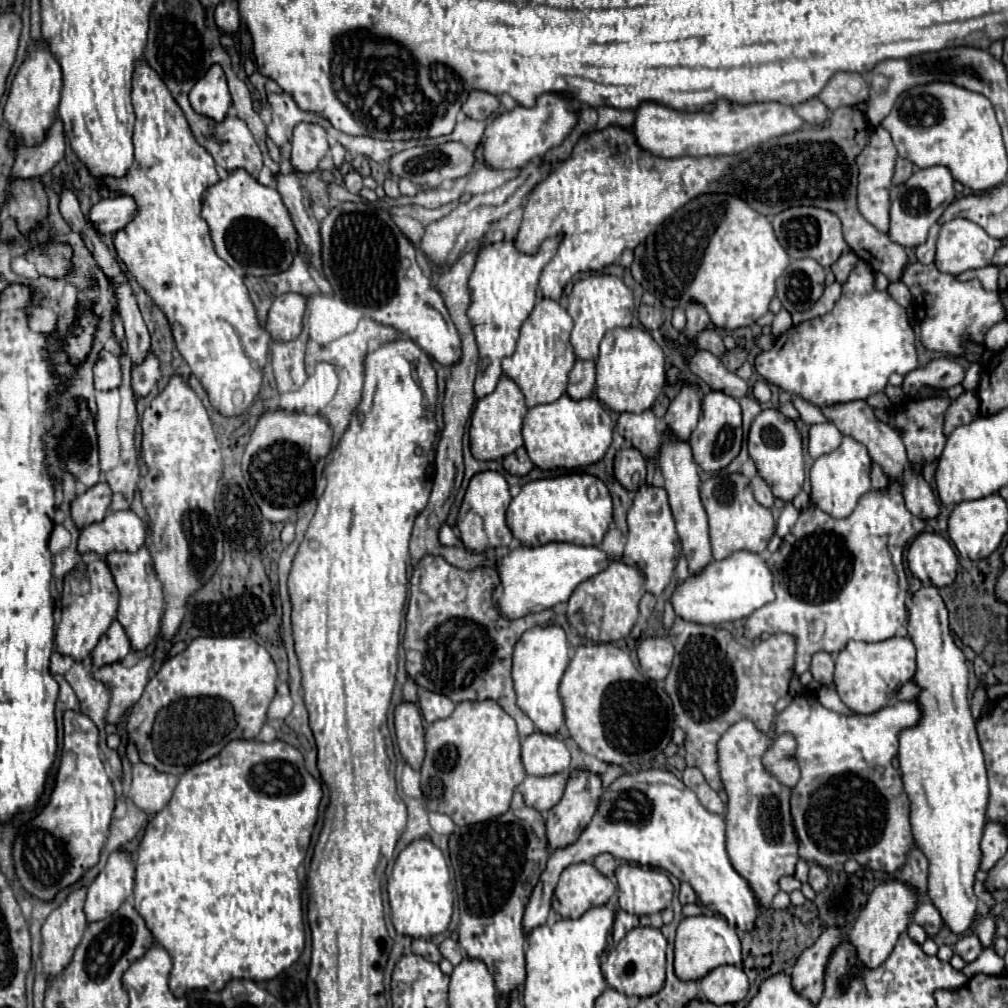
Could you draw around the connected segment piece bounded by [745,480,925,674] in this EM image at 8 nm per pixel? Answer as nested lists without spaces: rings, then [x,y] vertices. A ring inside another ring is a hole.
[[[891,480],[885,490],[871,490],[863,494],[855,512],[847,518],[833,518],[821,512],[815,504],[809,504],[809,508],[799,514],[799,520],[783,538],[781,546],[767,560],[775,580],[775,600],[755,610],[747,618],[745,638],[753,640],[761,634],[793,634],[797,638],[795,674],[803,674],[805,670],[809,670],[811,656],[815,652],[823,650],[829,654],[837,654],[847,646],[849,640],[881,642],[893,638],[899,626],[903,626],[907,620],[907,606],[905,594],[897,586],[897,572],[891,564],[891,544],[901,542],[899,538],[915,538],[925,528],[925,520],[913,516],[905,508],[901,490],[901,484],[897,480]],[[873,554],[879,556],[875,562],[871,560]]]

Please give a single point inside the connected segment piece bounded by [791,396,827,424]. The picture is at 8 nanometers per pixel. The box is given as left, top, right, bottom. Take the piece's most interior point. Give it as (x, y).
(810, 414)

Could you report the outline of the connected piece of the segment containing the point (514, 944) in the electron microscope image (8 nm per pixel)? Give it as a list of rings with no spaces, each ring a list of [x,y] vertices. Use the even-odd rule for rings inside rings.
[[[515,792],[511,800],[511,808],[505,814],[487,822],[457,828],[449,836],[449,854],[451,854],[451,866],[455,870],[455,882],[457,882],[455,888],[459,896],[459,944],[463,946],[467,956],[479,958],[487,964],[489,972],[495,978],[495,986],[499,994],[505,994],[513,988],[523,986],[525,934],[521,934],[521,916],[549,858],[549,844],[545,836],[543,816],[535,808],[525,806],[519,792]]]

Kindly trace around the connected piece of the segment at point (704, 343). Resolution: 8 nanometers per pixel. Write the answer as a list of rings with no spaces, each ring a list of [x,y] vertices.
[[[703,330],[703,332],[699,334],[699,344],[697,344],[697,346],[699,346],[701,350],[707,350],[707,352],[715,354],[717,358],[723,358],[725,352],[727,352],[727,348],[723,346],[721,336],[719,336],[715,330]]]

